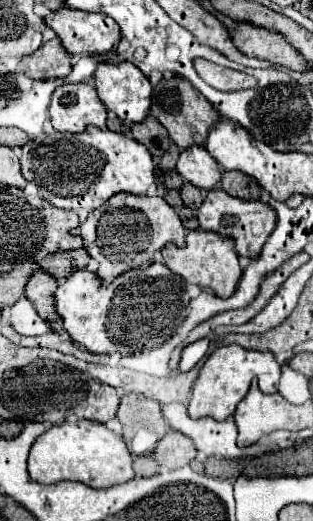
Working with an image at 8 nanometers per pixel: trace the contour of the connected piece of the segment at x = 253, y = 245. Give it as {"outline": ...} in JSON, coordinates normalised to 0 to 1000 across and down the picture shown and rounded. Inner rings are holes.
{"outline":[[[681,363],[681,367],[661,367],[661,378],[629,405],[629,420],[636,420],[636,432],[649,443],[681,443],[706,455],[744,459],[764,489],[815,497],[815,493],[827,493],[840,466],[879,440],[885,413],[859,393],[847,393],[834,386],[776,386],[776,382],[751,382],[751,378],[725,374],[706,363]]]}

